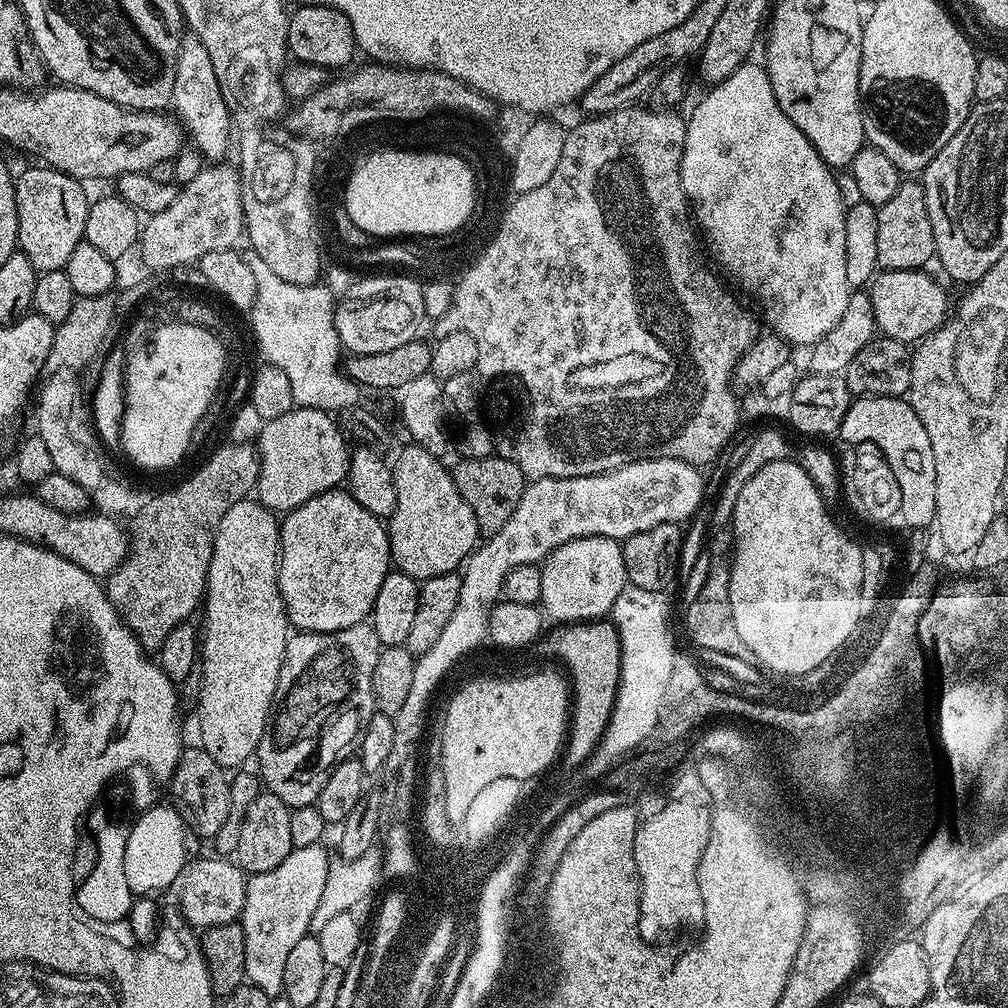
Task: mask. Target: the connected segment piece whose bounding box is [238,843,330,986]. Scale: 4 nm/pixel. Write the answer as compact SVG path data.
M323 843L311 844L310 846L302 846L301 848L293 848L292 853L286 858L282 858L282 862L278 862L278 866L274 866L274 870L266 870L265 872L257 872L255 874L249 875L247 877L248 885L246 886L246 902L242 906L242 910L240 911L240 919L238 923L242 926L242 930L247 935L246 938L246 950L250 950L250 952L262 952L262 966L266 966L268 962L268 952L270 952L270 986L274 984L274 982L278 982L278 978L280 977L280 972L282 971L282 964L286 964L286 962L280 962L278 964L278 956L280 958L286 958L290 954L291 948L293 948L298 941L301 940L303 936L309 935L311 926L312 926L312 918L314 916L314 910L318 910L318 902L322 900L322 889L326 886L326 874L328 873L328 866L330 863L330 857L328 857L328 852L324 849L325 845Z

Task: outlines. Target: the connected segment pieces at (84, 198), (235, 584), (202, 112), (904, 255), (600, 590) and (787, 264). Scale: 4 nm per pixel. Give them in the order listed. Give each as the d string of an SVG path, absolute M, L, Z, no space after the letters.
M36 167L40 168L28 168L14 180L18 210L18 248L26 254L26 258L30 258L30 266L34 266L37 273L58 272L63 270L66 262L70 262L70 254L74 254L74 246L78 246L84 240L90 196L84 193L85 185L72 176L67 176L56 168Z
M245 498L239 500L234 506L230 506L230 510L226 510L222 522L218 522L218 526L216 527L214 550L212 551L210 570L208 571L208 586L206 595L202 601L204 628L202 624L202 647L198 657L198 677L200 676L200 740L198 740L198 744L199 747L210 754L210 758L214 758L214 762L218 762L221 768L225 770L239 769L241 766L247 765L244 764L247 760L251 761L253 757L255 757L256 748L260 744L264 729L268 727L270 717L274 711L272 703L274 702L274 694L278 686L278 674L282 670L286 642L290 635L288 615L284 609L282 594L278 586L279 563L280 520L278 519L277 513L271 512L268 508L265 508L264 505L255 498Z
M191 34L183 35L180 40L171 105L197 152L207 161L223 161L220 159L227 154L232 139L231 116L218 86L218 78L214 75L210 56L201 40Z
M916 178L905 179L894 196L878 208L878 265L883 271L920 270L936 255L934 230L926 210L923 183Z
M605 536L574 538L542 561L542 594L540 604L543 615L552 622L574 624L585 620L598 620L611 613L618 594L628 583L626 562L621 541Z
M742 63L724 81L713 83L707 89L709 92L697 102L692 117L690 115L687 117L686 142L680 157L682 190L691 207L691 215L695 223L704 227L716 256L719 256L719 260L723 261L723 264L727 265L731 273L739 277L743 284L757 293L759 311L764 312L765 318L768 319L768 324L772 327L769 329L775 335L787 340L789 345L811 346L817 344L827 332L834 330L838 318L842 318L846 310L846 302L850 295L846 282L846 222L844 221L846 203L844 204L844 196L840 193L840 184L836 181L837 173L829 168L826 161L818 154L818 150L814 150L806 134L802 134L802 130L798 130L798 126L794 126L790 118L786 118L782 106L778 106L778 98L770 86L767 71L759 63L756 63L757 65L752 63Z

